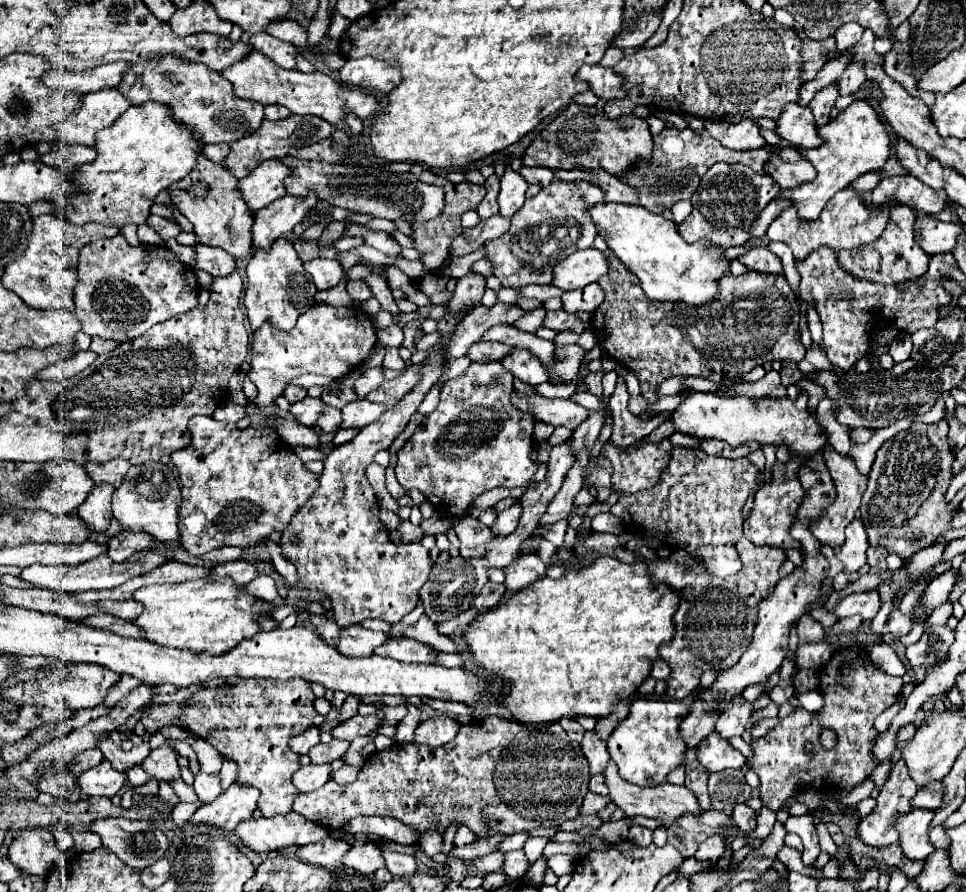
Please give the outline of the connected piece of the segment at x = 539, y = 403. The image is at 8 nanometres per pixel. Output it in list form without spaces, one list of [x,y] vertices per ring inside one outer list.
[[[515,394],[515,406],[519,410],[527,410],[535,420],[543,420],[553,426],[565,426],[569,430],[575,430],[581,422],[587,420],[589,412],[571,402],[571,400],[549,400],[539,394]]]

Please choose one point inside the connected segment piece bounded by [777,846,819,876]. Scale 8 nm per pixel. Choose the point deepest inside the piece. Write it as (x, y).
(789, 857)

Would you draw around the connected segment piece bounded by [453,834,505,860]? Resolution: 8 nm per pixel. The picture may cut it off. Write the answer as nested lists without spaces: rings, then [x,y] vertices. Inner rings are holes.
[[[493,834],[493,836],[489,836],[489,838],[479,838],[479,840],[475,840],[475,842],[469,844],[469,846],[455,848],[453,854],[455,854],[455,856],[461,856],[463,860],[483,858],[483,856],[495,852],[495,850],[501,846],[503,840],[505,840],[505,834]]]

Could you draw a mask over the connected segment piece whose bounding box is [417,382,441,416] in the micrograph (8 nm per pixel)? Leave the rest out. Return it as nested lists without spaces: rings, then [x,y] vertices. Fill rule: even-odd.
[[[435,382],[435,384],[431,386],[431,390],[425,394],[425,398],[423,398],[421,406],[417,408],[417,412],[419,412],[419,414],[423,414],[423,416],[431,414],[431,410],[435,410],[435,408],[437,408],[437,404],[439,404],[439,396],[441,396],[441,384],[439,384],[439,382]]]

